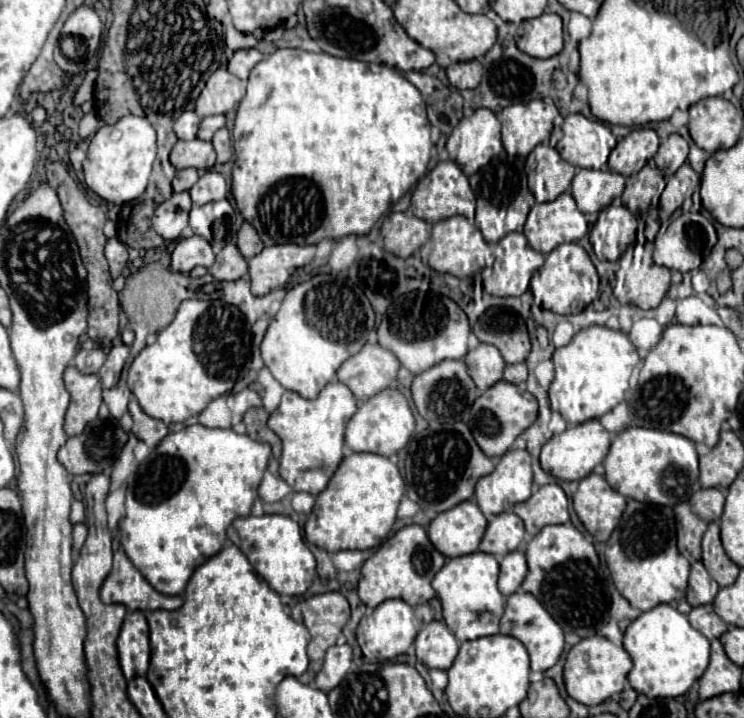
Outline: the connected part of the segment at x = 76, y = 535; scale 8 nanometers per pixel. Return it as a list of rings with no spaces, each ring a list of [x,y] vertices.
[[[77,523],[75,529],[73,529],[73,547],[75,547],[75,555],[77,555],[77,549],[83,547],[85,537],[87,537],[87,527],[85,527],[85,523]]]

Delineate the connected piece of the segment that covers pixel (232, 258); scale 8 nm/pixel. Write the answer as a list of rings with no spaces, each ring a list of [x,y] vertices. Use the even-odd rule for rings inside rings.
[[[229,243],[217,257],[211,267],[211,275],[217,281],[237,281],[247,275],[247,261],[241,257],[235,243]]]

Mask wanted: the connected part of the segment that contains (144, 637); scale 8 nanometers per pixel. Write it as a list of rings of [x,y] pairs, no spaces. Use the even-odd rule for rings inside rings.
[[[143,611],[127,613],[117,639],[119,663],[125,679],[145,675],[149,667],[149,625]]]

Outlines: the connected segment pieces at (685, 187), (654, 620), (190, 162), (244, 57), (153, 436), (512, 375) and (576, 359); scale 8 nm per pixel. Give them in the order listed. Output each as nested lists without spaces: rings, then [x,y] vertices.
[[[688,163],[683,164],[674,175],[677,177],[675,183],[681,183],[681,195],[685,199],[700,186],[700,175]]]
[[[657,605],[637,617],[625,631],[623,647],[633,659],[629,673],[631,687],[655,699],[683,695],[709,665],[709,639],[693,629],[687,615],[671,605]]]
[[[191,139],[191,141],[177,141],[171,151],[171,163],[177,169],[211,169],[215,165],[215,151],[209,141]]]
[[[241,49],[229,59],[229,73],[237,75],[239,79],[247,79],[249,71],[263,59],[263,53],[257,49]]]
[[[135,399],[129,401],[129,413],[131,413],[131,417],[133,417],[133,429],[131,429],[133,435],[135,435],[137,439],[145,441],[151,449],[169,433],[169,427],[167,427],[163,421],[149,417],[149,415],[139,407],[139,403],[137,403]]]
[[[525,363],[507,365],[503,379],[509,381],[509,383],[513,383],[513,385],[523,385],[527,381],[527,365]]]
[[[593,325],[581,329],[569,341],[569,345],[557,349],[553,353],[553,363],[555,379],[549,387],[551,409],[561,413],[569,425],[579,425],[609,413],[625,399],[625,391],[629,389],[629,379],[639,363],[639,355],[623,331]]]

